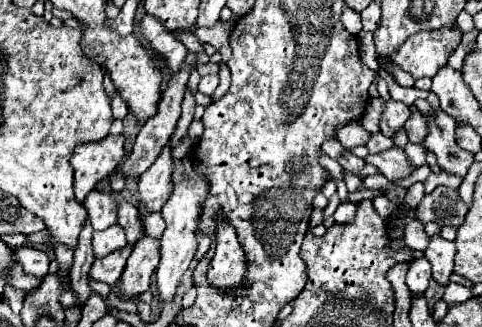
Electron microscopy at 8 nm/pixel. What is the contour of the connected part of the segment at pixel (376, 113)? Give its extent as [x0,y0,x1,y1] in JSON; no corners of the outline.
[359,97,384,134]

